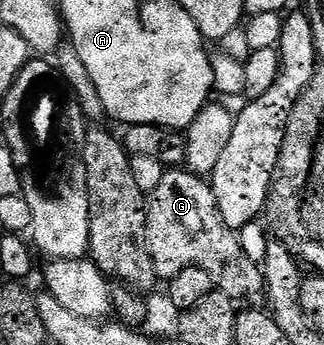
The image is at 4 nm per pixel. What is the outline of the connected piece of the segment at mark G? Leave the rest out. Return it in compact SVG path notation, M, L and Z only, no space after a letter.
M170 168L156 189L146 196L148 249L158 280L170 281L187 268L203 268L216 290L234 301L262 298L265 274L243 251L240 236L226 226L212 186L187 169Z

